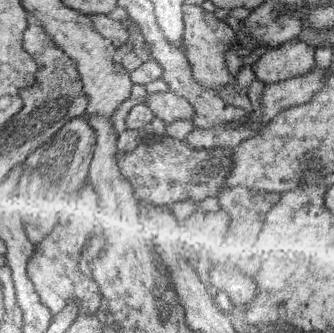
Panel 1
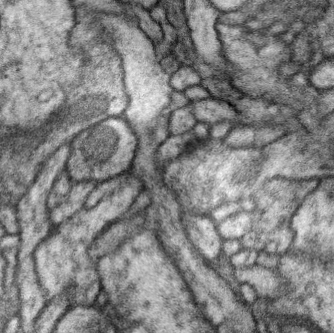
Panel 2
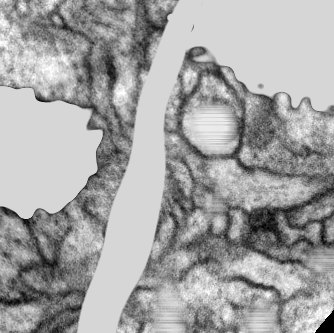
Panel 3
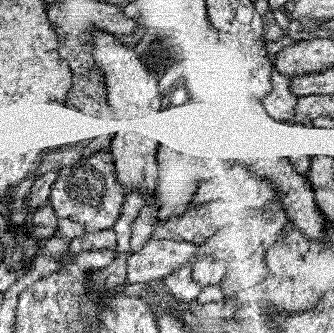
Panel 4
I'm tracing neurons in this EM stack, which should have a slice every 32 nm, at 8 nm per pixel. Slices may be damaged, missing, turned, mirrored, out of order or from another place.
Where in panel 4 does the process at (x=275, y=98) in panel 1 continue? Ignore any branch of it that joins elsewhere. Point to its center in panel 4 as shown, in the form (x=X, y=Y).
(x=333, y=79)

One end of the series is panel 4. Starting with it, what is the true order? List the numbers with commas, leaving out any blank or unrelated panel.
4, 3, 2, 1

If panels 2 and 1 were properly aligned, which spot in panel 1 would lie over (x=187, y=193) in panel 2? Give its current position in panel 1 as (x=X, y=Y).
(x=145, y=185)

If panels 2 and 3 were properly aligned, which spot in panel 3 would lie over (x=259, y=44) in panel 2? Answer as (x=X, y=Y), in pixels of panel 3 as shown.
(x=237, y=309)

